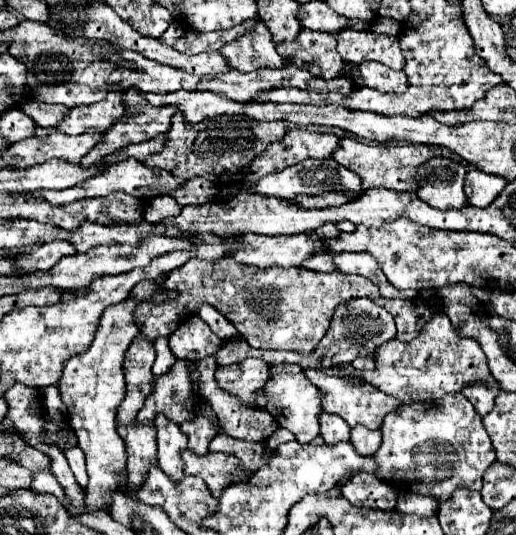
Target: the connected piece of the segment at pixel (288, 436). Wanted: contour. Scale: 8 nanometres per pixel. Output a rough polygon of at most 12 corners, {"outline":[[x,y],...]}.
{"outline":[[278,427],[266,445],[276,449],[278,445],[288,443],[294,437],[288,429]]}

